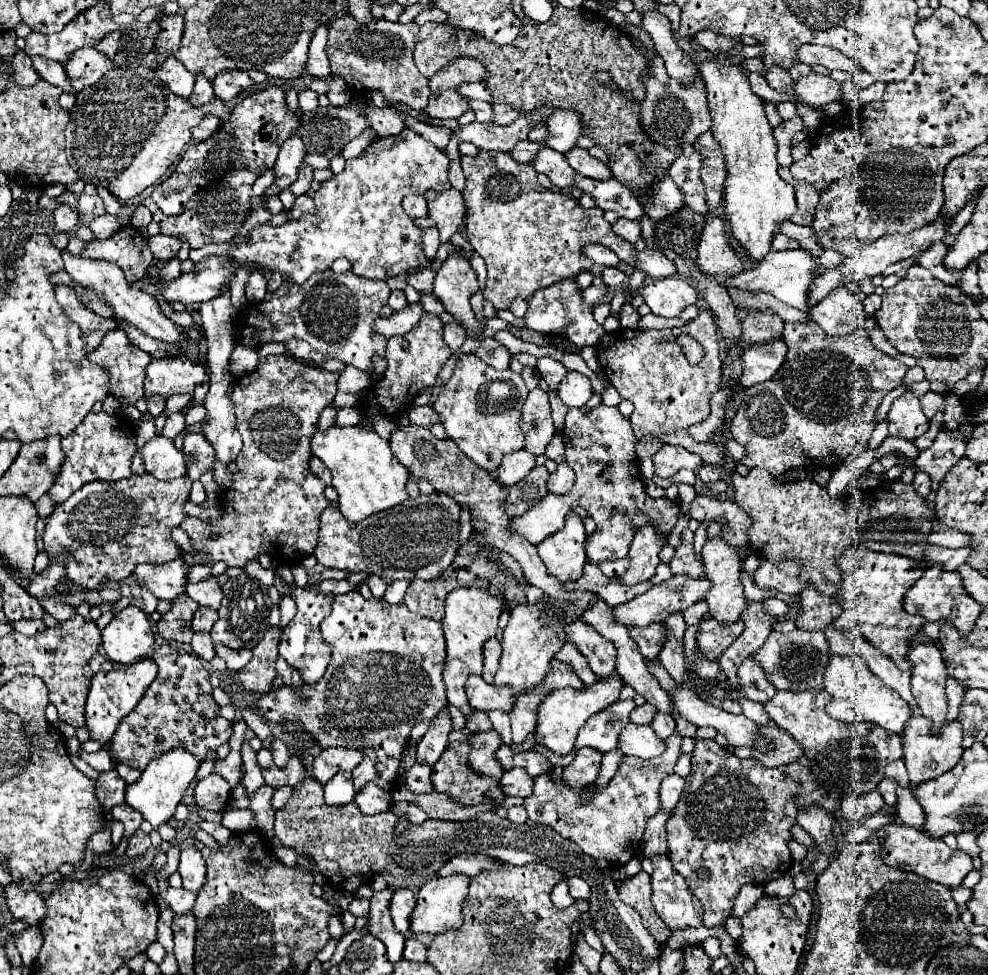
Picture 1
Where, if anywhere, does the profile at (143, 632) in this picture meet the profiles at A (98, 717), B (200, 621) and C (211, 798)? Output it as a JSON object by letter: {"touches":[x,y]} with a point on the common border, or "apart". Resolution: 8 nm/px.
{"A":{"touches":[132,662]},"B":"apart","C":"apart"}

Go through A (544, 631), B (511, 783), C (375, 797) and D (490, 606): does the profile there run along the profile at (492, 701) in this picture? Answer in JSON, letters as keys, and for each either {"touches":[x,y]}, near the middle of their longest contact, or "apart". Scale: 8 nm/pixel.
{"A":{"touches":[503,687]},"B":"apart","C":"apart","D":{"touches":[465,685]}}

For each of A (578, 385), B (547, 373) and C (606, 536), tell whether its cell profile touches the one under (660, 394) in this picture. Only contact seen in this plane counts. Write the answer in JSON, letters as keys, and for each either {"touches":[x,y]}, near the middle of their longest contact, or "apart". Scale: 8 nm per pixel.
{"A":"apart","B":"apart","C":{"touches":[632,429]}}

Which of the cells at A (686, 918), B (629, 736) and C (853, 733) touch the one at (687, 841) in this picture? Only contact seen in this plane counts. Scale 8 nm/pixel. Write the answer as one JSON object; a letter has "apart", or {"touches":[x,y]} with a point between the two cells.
{"A":{"touches":[689,888]},"B":"apart","C":{"touches":[811,771]}}

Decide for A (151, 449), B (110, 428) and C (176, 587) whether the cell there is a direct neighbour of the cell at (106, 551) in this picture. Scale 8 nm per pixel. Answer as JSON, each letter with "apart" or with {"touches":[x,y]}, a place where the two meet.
{"A":{"touches":[164,480]},"B":{"touches":[90,482]},"C":{"touches":[152,563]}}

